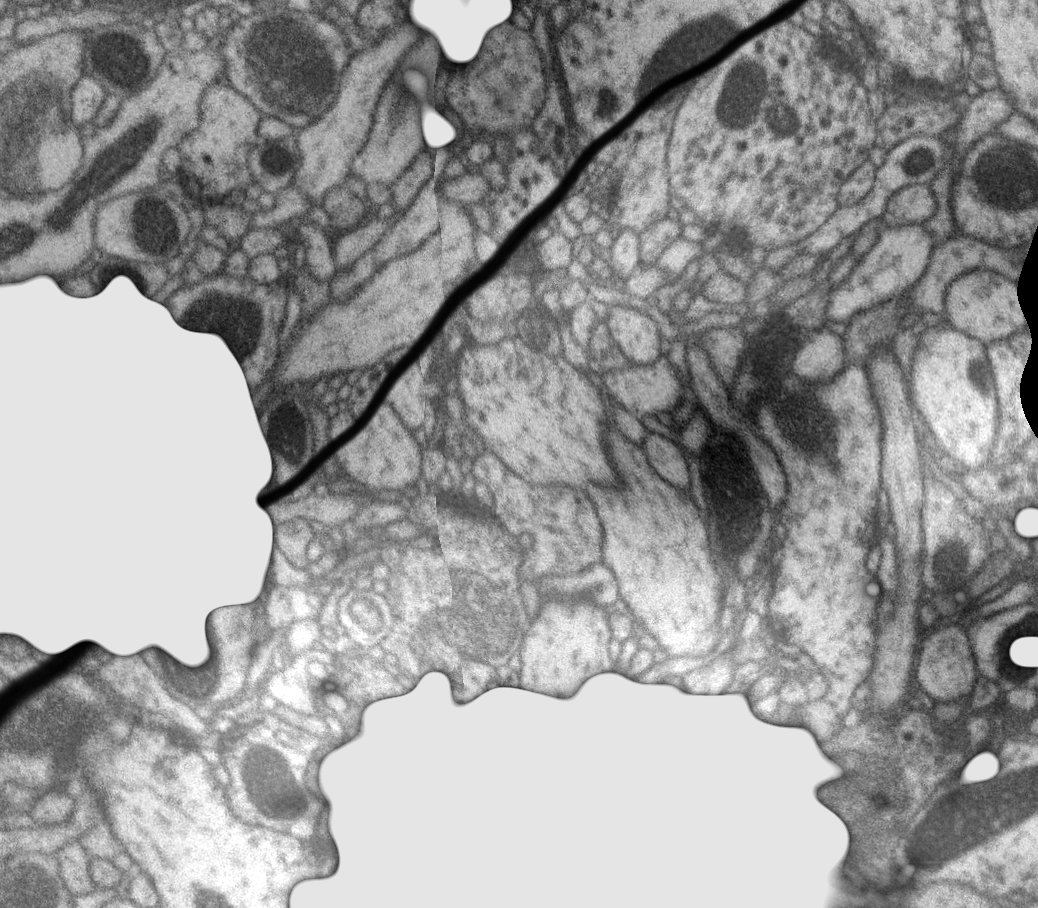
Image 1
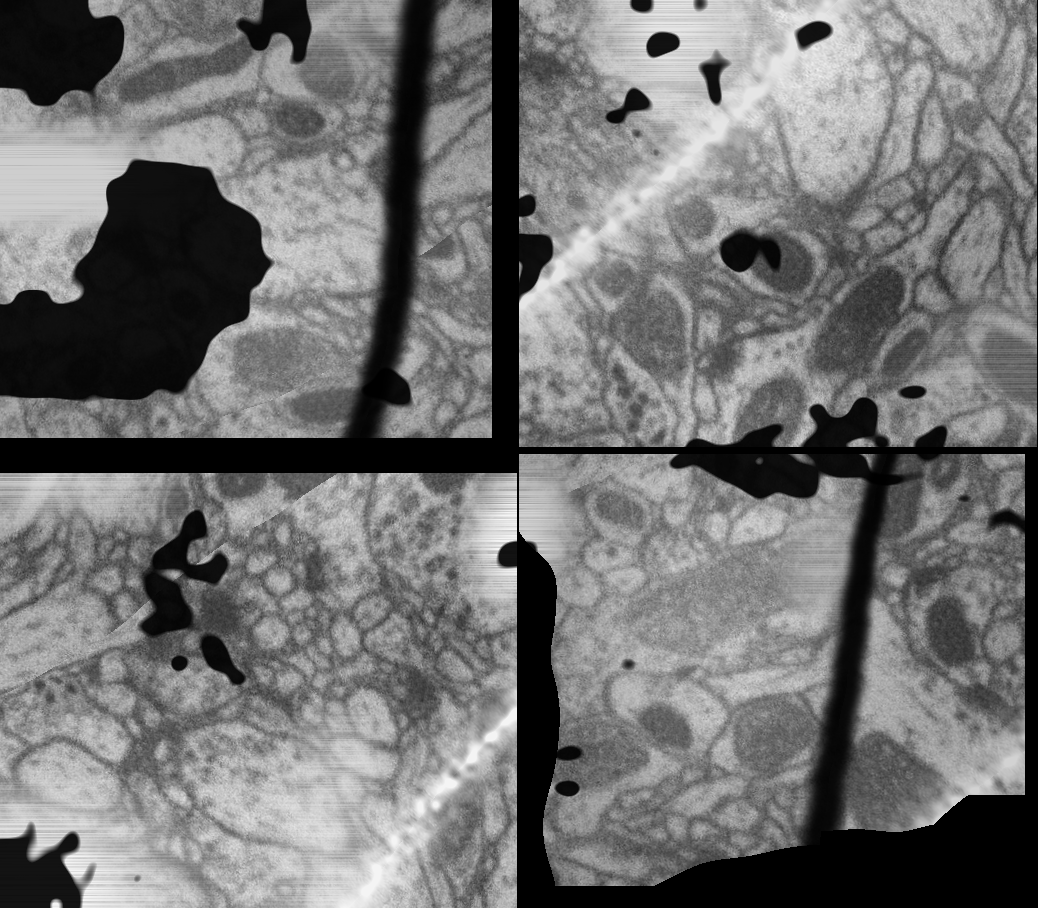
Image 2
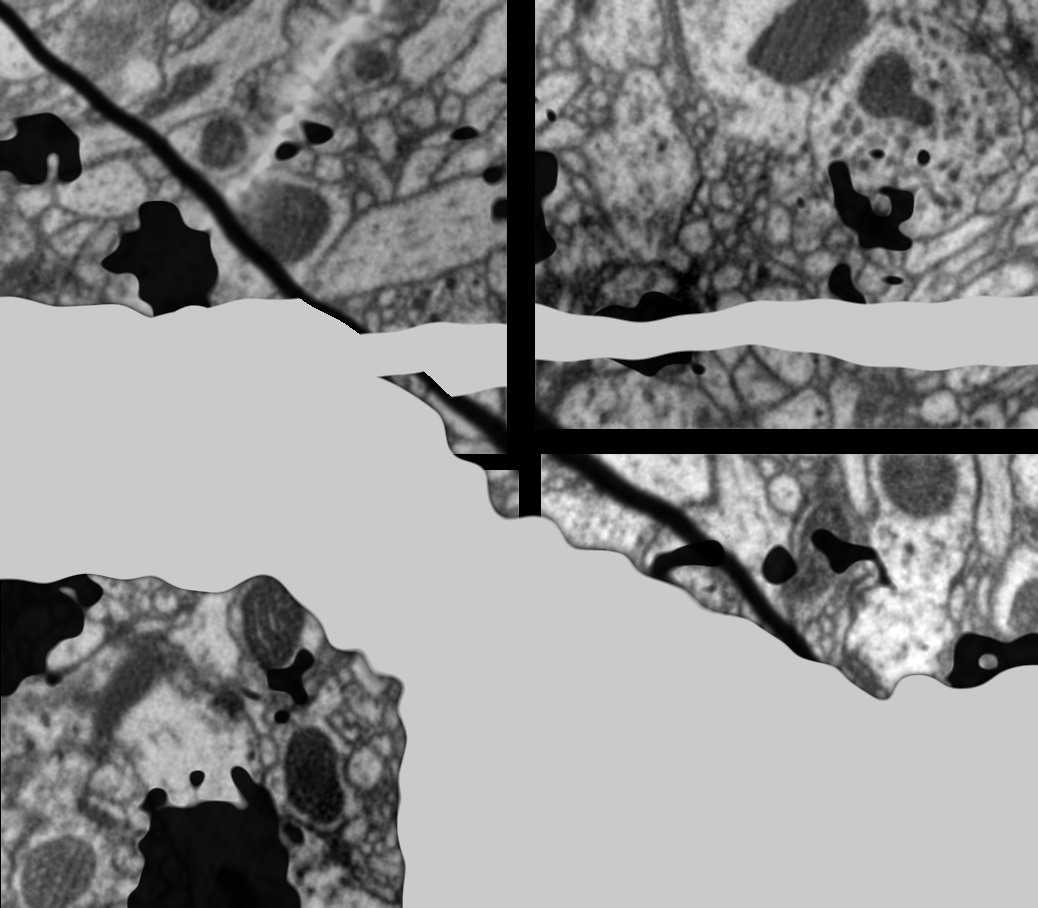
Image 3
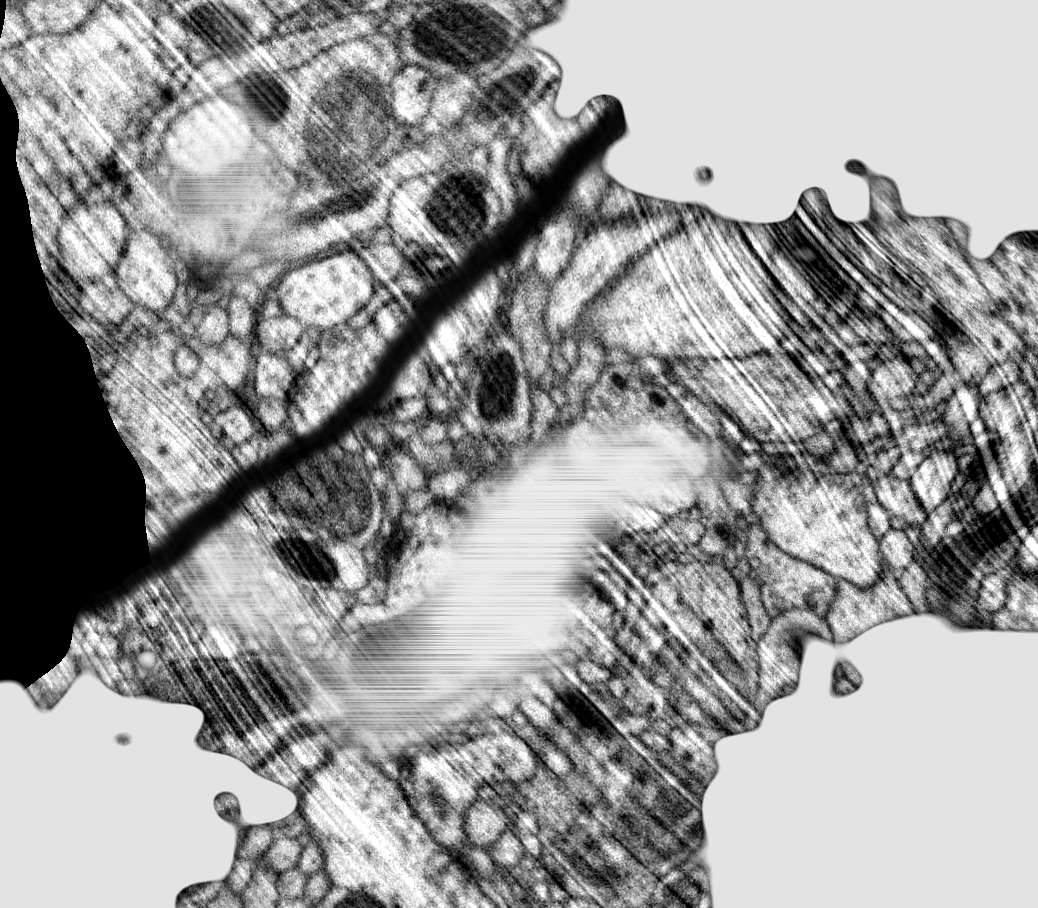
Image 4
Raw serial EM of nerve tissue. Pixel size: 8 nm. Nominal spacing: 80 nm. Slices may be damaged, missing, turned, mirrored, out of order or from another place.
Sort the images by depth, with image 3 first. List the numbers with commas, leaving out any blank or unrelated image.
3, 1, 2, 4

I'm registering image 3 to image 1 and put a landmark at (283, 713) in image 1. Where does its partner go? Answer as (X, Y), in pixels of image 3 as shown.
(349, 692)

